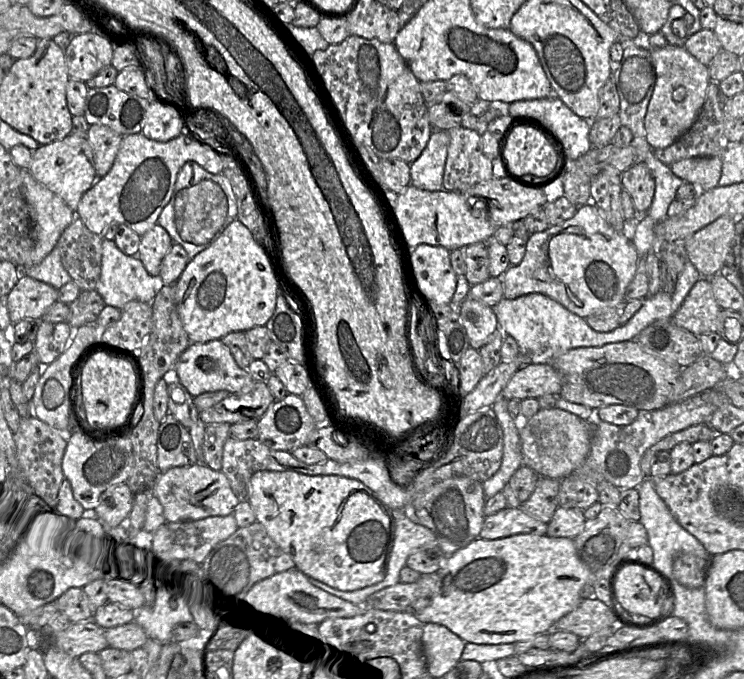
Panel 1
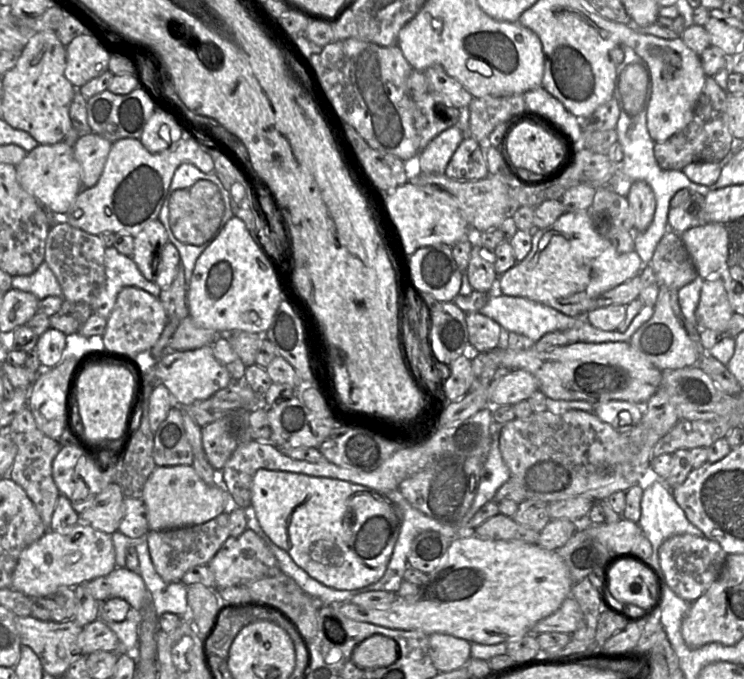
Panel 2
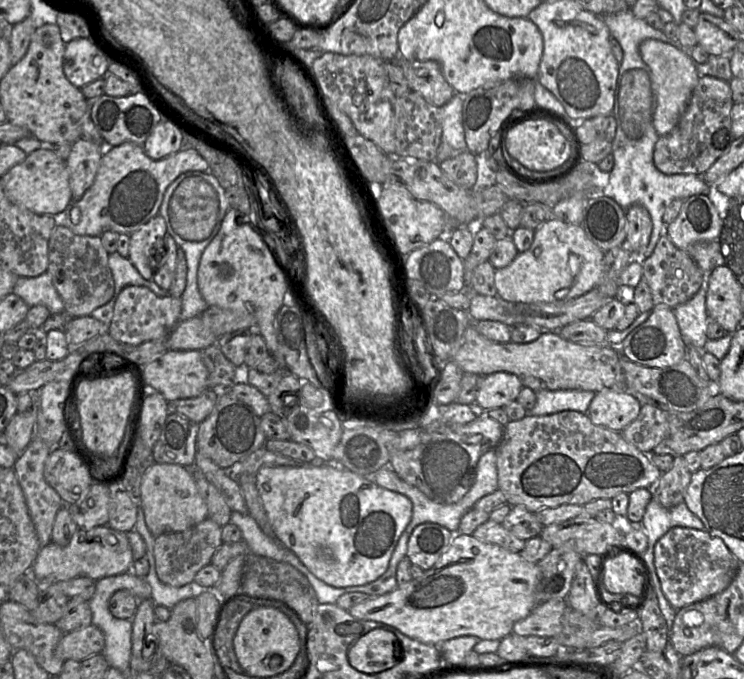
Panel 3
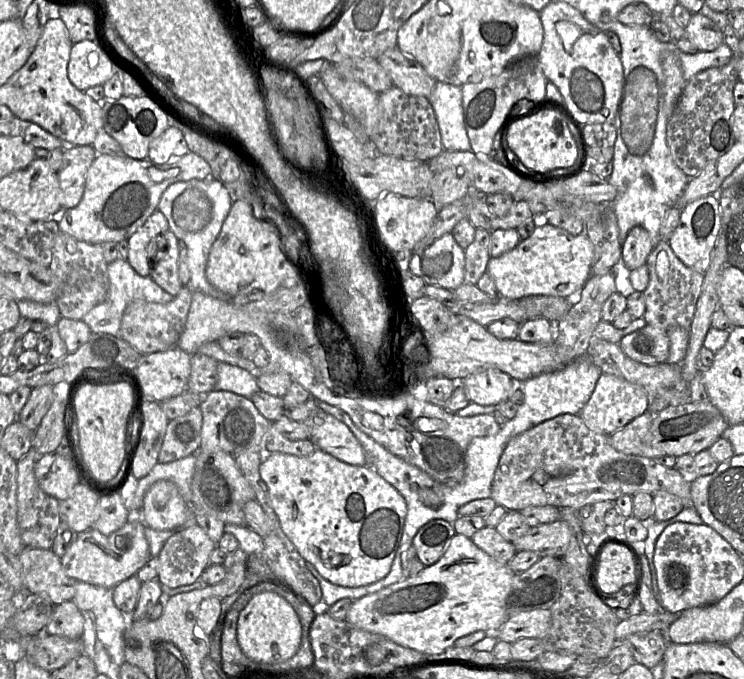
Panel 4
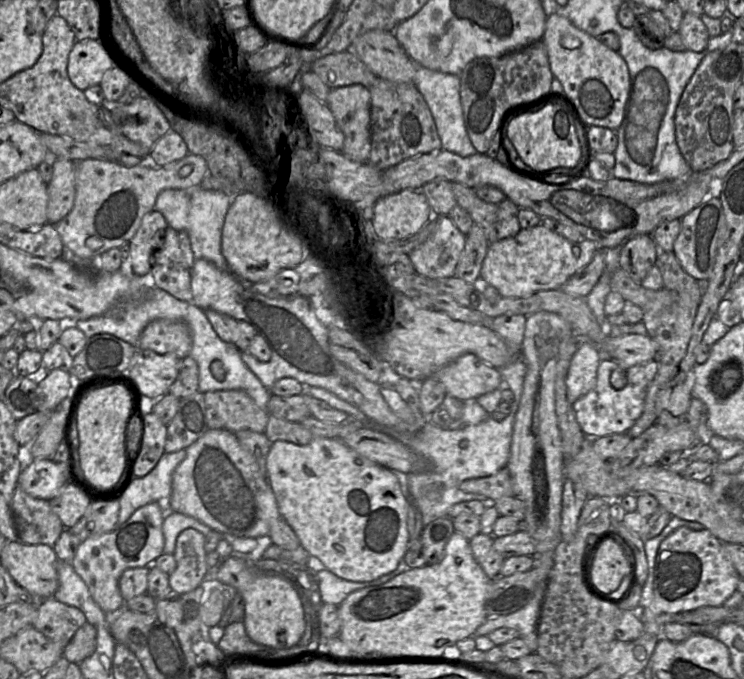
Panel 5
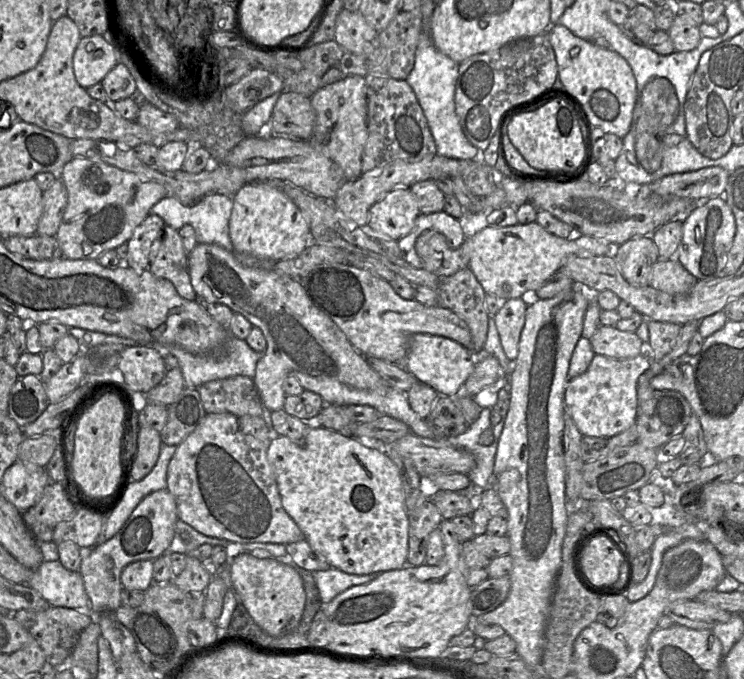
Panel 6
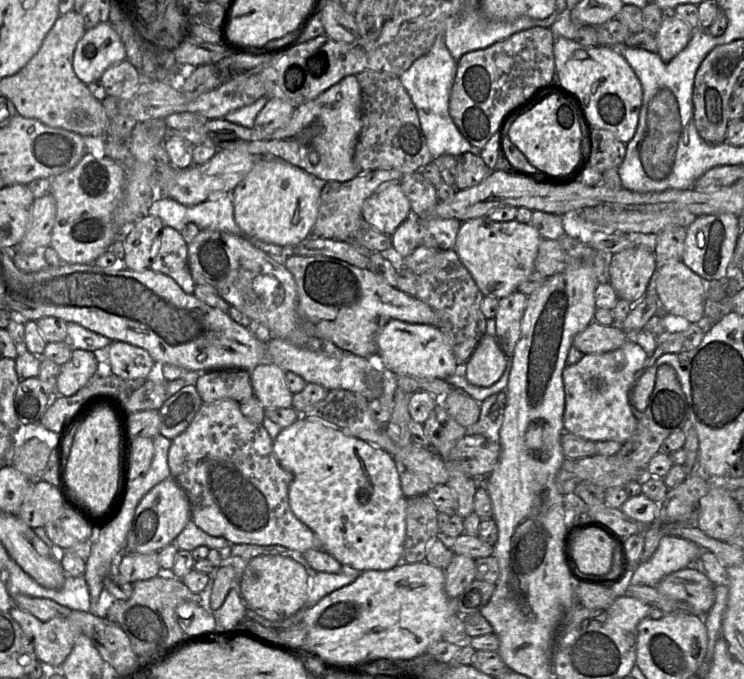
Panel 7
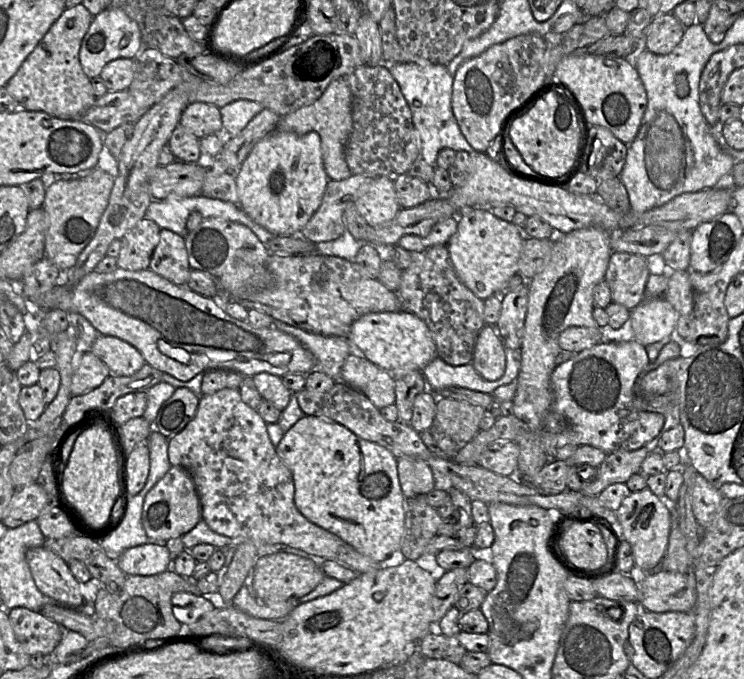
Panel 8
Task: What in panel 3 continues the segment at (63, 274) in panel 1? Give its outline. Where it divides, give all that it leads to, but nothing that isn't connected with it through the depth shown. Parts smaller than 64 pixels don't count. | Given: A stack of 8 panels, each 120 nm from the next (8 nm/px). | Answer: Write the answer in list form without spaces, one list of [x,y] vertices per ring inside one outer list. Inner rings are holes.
[[[47,271],[36,277],[18,277],[13,292],[23,299],[29,307],[45,306],[50,315],[65,311],[64,303]]]

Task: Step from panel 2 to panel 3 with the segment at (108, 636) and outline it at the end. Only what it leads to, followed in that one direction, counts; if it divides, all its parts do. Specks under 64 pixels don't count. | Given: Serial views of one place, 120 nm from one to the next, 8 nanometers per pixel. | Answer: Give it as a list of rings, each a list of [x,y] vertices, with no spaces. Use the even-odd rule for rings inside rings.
[[[93,624],[64,633],[56,647],[56,656],[62,660],[82,660],[102,653],[105,646],[103,632]]]

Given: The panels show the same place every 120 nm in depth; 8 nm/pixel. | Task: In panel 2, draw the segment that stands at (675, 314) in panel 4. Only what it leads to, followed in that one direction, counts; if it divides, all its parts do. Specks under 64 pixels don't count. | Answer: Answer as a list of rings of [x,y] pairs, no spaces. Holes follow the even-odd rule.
[[[668,230],[649,262],[659,286],[678,291],[698,276],[679,234]]]

